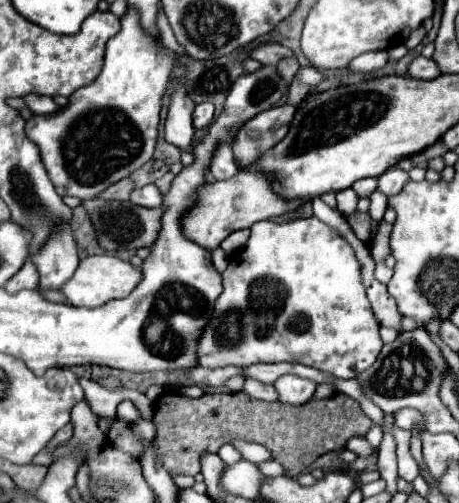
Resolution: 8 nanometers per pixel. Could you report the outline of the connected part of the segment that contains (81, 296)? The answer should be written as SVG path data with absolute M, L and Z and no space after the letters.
M93 255L85 257L79 263L73 279L69 279L69 283L65 283L61 291L75 307L101 307L113 299L127 297L139 285L141 279L143 279L141 269L133 267L129 261L123 261L113 255Z

